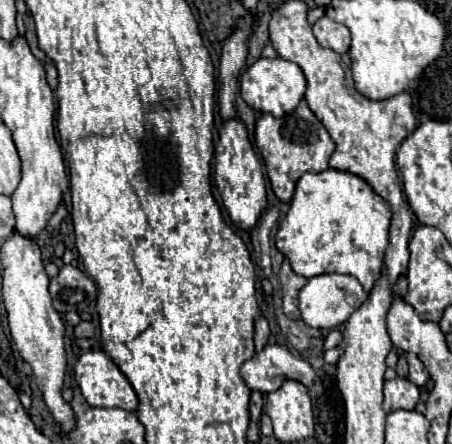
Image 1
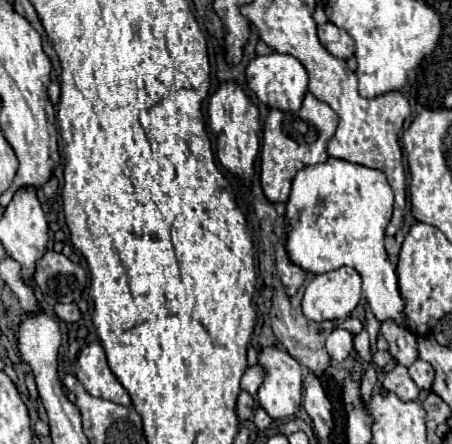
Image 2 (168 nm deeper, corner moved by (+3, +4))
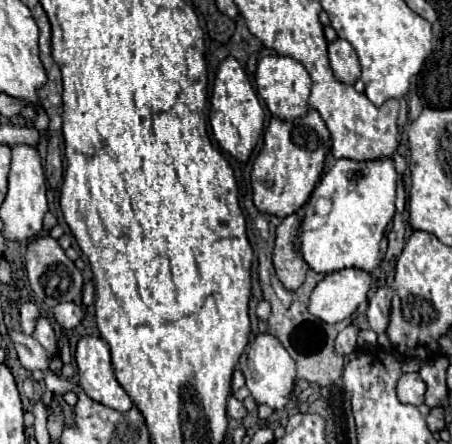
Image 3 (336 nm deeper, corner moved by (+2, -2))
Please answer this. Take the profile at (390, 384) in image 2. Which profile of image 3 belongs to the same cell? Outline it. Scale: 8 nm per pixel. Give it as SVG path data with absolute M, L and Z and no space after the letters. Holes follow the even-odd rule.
M418 372L400 376L398 380L398 400L400 402L420 406L424 402L424 392L426 392L426 384Z

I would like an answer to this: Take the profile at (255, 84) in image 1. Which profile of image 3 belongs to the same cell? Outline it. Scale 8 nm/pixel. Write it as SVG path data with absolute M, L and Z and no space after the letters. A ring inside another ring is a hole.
M266 56L258 62L256 68L256 88L258 96L266 102L268 110L278 116L280 120L294 120L300 116L306 116L308 112L308 98L310 98L310 88L312 80L306 72L306 68L296 62L294 58L288 56Z

